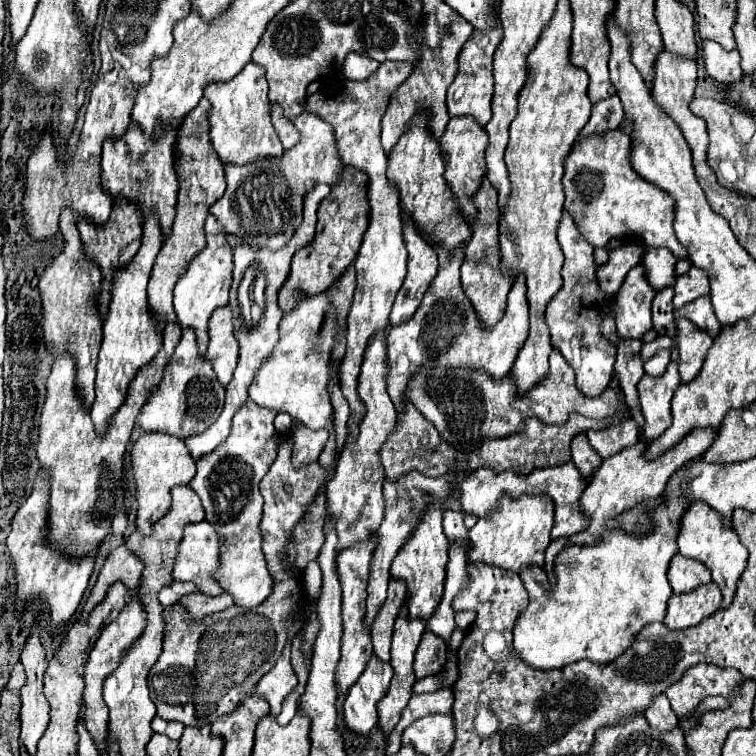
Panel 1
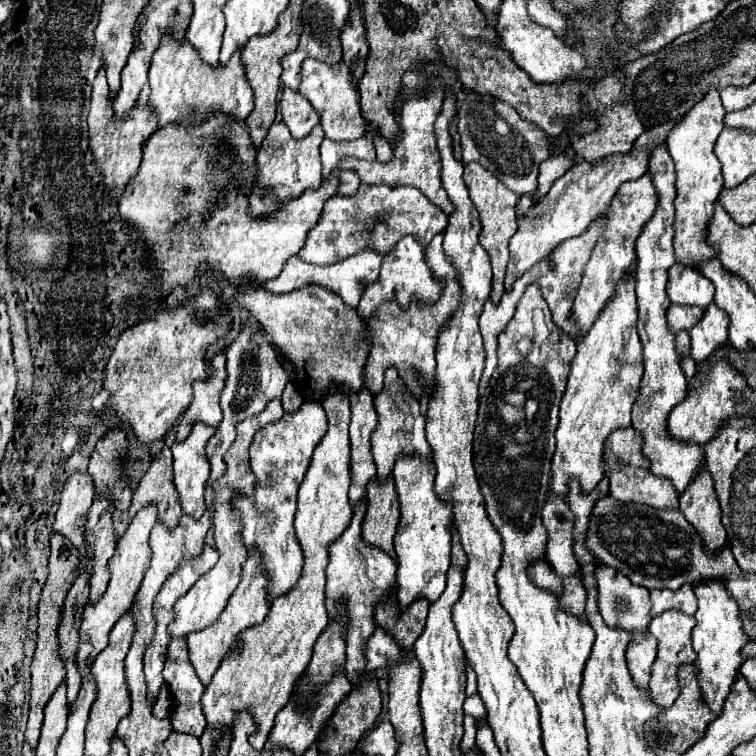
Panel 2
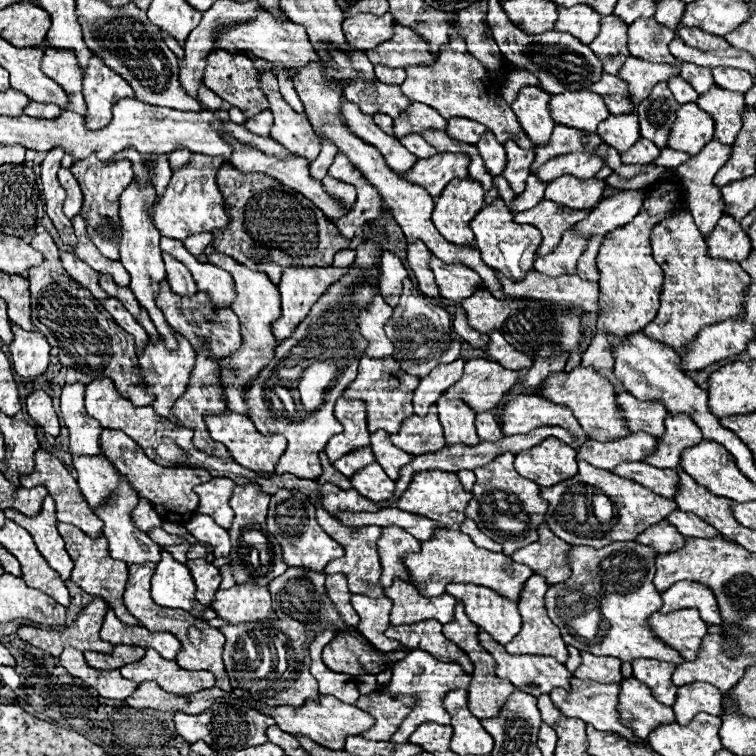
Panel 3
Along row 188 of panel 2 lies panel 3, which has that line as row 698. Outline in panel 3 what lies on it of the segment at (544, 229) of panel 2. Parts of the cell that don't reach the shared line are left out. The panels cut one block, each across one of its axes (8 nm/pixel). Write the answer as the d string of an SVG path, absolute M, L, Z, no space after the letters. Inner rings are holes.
M572 678L570 680L570 690L555 688L549 695L550 700L554 702L554 706L564 716L568 716L568 718L580 718L586 724L592 724L594 728L598 728L602 732L616 732L616 734L628 738L630 742L640 742L642 744L642 740L634 738L632 730L626 728L624 724L620 724L620 720L618 720L618 712L616 712L618 692L620 692L620 684L598 684L598 682L592 682L592 680L576 680L576 678Z

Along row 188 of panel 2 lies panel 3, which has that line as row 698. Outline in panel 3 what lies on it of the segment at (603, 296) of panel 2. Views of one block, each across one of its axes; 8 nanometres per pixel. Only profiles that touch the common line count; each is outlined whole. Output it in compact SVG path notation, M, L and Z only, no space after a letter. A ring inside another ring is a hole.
M636 678L622 680L622 694L618 696L618 714L626 722L632 734L646 740L648 734L662 722L674 722L670 706L662 706L642 682Z

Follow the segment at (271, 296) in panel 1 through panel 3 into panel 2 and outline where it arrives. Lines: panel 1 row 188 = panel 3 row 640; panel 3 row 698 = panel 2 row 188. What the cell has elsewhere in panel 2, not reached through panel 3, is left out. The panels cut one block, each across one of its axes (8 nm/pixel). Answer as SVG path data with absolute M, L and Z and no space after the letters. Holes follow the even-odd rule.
M342 172L340 174L340 188L338 188L340 196L354 194L358 190L358 186L360 186L360 178L354 172Z

